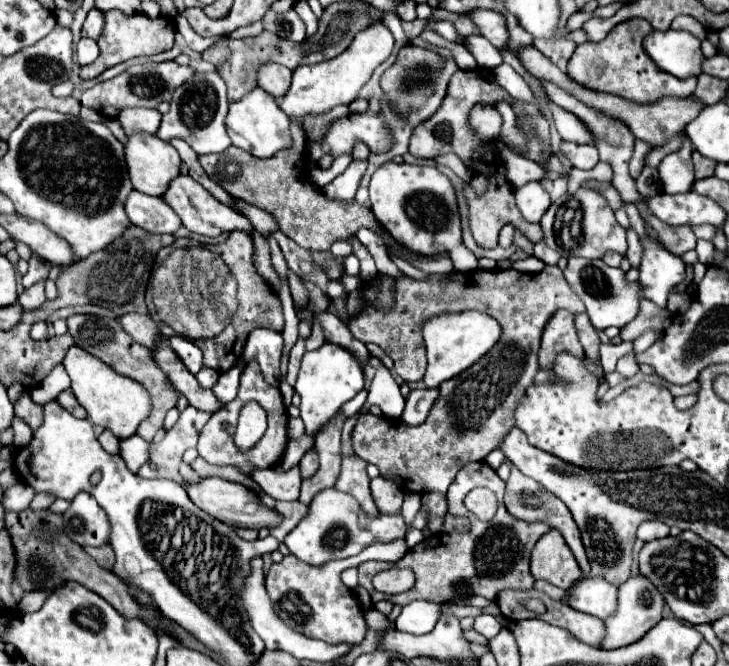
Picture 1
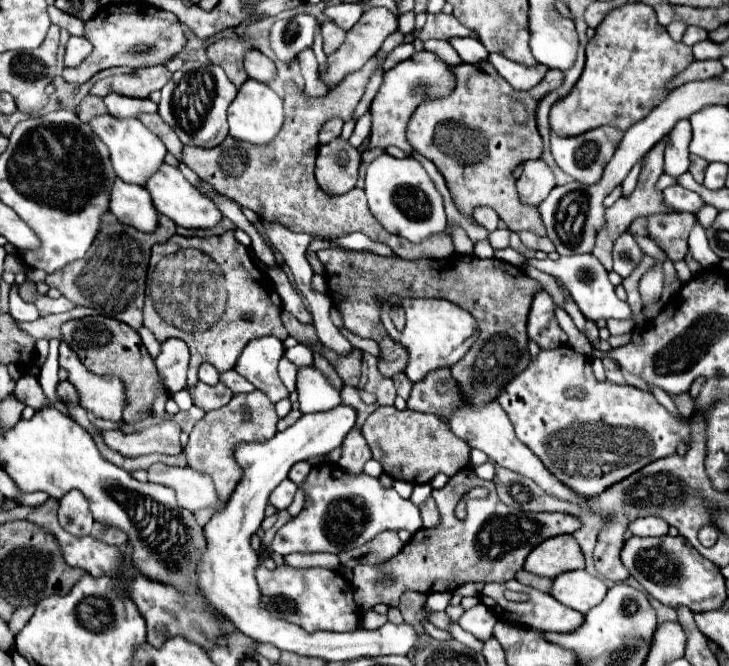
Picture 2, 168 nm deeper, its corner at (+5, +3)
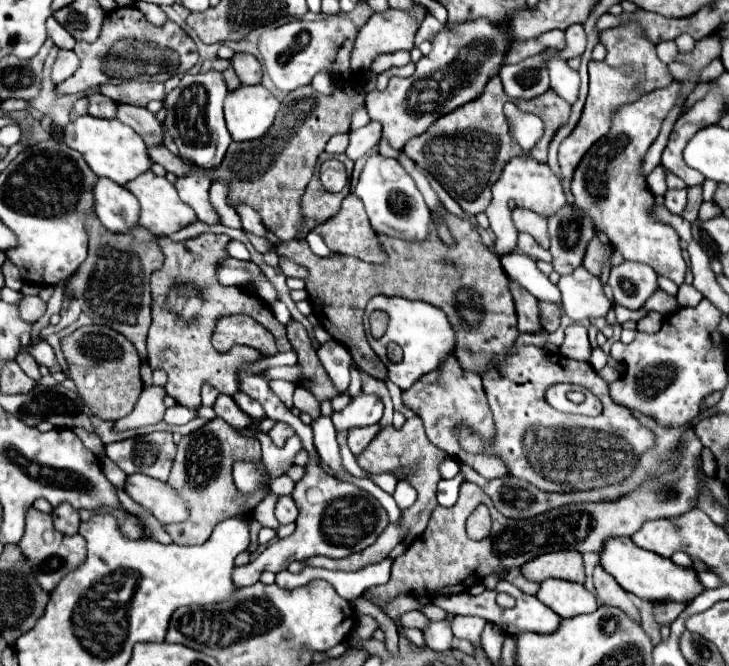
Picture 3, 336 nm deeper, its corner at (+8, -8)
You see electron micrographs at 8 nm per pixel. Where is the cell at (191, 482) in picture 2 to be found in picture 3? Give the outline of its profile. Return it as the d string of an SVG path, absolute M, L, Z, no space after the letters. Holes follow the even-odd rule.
M132 473L126 477L124 491L144 509L148 509L162 525L180 523L188 517L188 507L182 497L164 481L152 479L144 473Z

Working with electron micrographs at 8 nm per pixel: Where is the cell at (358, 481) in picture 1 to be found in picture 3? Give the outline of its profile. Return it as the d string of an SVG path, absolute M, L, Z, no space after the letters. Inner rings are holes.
M370 425L370 427L354 427L348 431L348 445L354 455L360 455L368 443L382 431L382 425Z

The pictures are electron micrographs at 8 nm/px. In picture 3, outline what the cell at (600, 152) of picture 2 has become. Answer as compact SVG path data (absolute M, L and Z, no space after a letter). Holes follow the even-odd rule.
M674 81L672 85L650 91L638 101L614 111L608 135L596 141L580 161L572 179L572 193L576 207L592 219L596 233L604 233L610 239L614 251L618 251L626 261L646 263L656 271L656 275L668 277L676 285L682 285L686 263L682 259L680 237L670 225L664 225L652 217L650 209L655 197L642 175L644 155L658 137L664 117L674 107L678 89L680 83Z

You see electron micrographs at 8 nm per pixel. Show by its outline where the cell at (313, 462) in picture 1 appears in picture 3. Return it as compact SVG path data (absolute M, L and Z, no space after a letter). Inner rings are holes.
M280 475L280 479L272 479L272 493L276 495L292 495L294 481L288 475Z

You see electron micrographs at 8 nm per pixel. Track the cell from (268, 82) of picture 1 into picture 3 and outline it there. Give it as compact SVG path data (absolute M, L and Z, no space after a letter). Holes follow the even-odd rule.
M234 53L230 63L232 63L238 79L244 85L256 85L256 83L262 81L262 67L260 67L260 61L254 55Z

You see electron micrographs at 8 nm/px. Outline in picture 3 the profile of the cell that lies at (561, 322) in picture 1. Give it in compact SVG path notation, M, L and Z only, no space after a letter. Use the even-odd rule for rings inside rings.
M508 279L508 289L512 293L516 315L518 315L518 329L520 333L536 333L540 331L540 319L538 319L538 299L530 295L524 287L520 287L516 281Z

